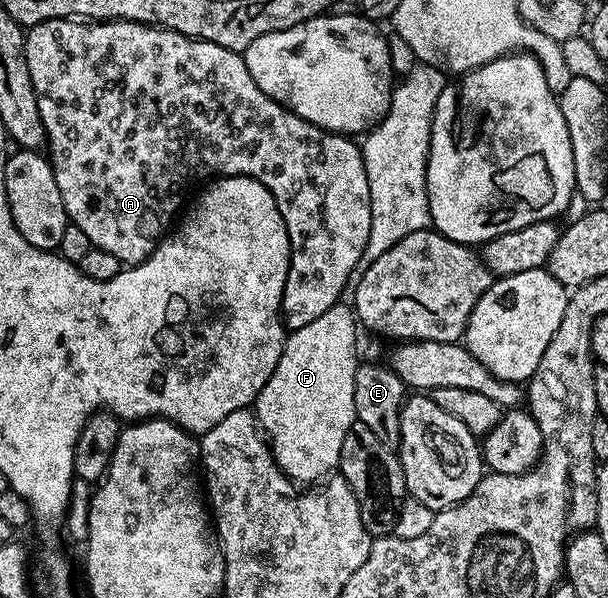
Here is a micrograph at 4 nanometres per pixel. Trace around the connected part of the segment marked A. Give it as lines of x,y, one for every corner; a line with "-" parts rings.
79,18
46,20
40,24
32,24
26,29
23,45
29,66
29,78
33,78
33,90
37,94
37,110
41,110
41,122
45,126
46,147
51,148
49,159
51,169
54,170
57,178
57,190
61,190
61,202
65,202
68,221
81,226
81,230
85,230
93,248
109,250
109,254
113,254
125,266
139,264
153,255
155,247
168,235
176,219
175,211
178,210
179,203
183,200
183,191
194,180
204,179
203,181
206,181
208,178
221,176
252,176
273,194
281,210
281,218
285,218
285,226
291,243
291,261
289,274
285,278
281,309
281,319
284,325
291,330
306,326
307,323
314,322
316,318
321,318
325,310
340,303
345,286
349,282
349,274
353,274
353,266
357,266
369,242
369,226
371,225
369,178
365,174
365,162
360,145
354,144
351,141
354,139
350,135
327,132
316,124
305,122
305,118
293,114
282,104
269,98
263,93
261,86
253,82
253,74
249,74
249,66
245,66
240,53
225,50
225,46
217,46
213,42
182,36
180,32
174,32
168,28
156,28
150,24
134,24
128,20
102,22
84,22

